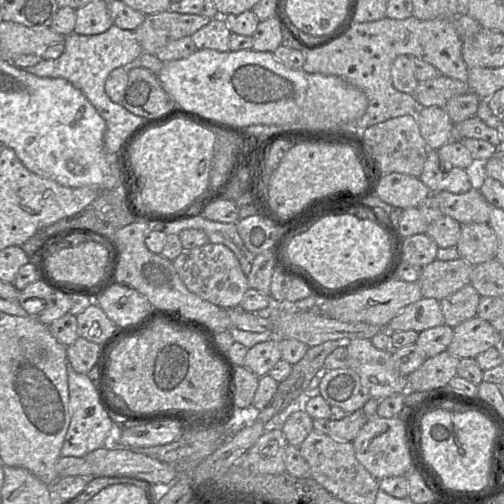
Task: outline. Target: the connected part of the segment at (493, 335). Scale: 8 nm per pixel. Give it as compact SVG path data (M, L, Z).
M476 316L453 328L453 339L447 351L458 359L476 358L496 346L499 334L491 322Z

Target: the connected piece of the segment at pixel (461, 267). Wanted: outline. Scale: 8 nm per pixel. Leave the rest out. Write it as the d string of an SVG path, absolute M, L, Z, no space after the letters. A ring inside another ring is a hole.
M459 258L450 261L435 260L422 267L418 285L424 298L439 301L471 284L472 267Z

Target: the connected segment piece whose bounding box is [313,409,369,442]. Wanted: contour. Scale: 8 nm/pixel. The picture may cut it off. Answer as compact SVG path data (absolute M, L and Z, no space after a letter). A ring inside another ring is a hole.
M362 409L348 414L341 420L313 419L313 430L340 442L352 442L369 419Z

